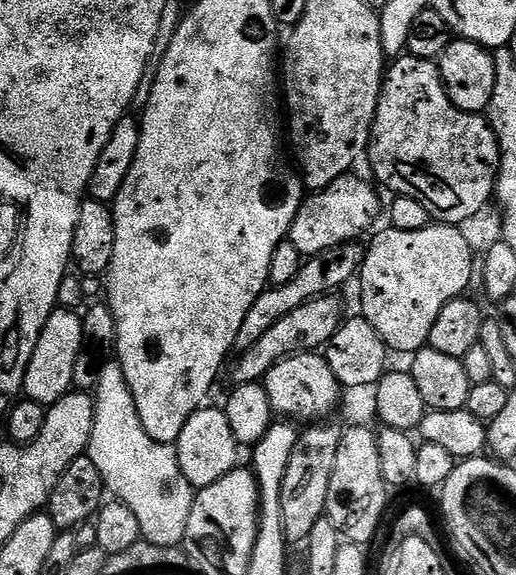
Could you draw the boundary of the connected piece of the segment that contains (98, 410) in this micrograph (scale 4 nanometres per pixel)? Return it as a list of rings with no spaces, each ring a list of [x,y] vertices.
[[[110,360],[102,368],[101,375],[99,372],[95,378],[93,427],[87,457],[95,468],[99,468],[106,491],[135,512],[135,520],[139,520],[139,532],[144,541],[160,546],[182,545],[195,487],[186,480],[179,468],[176,445],[156,442],[147,436],[137,415],[131,388],[127,388],[121,363],[116,360]]]

